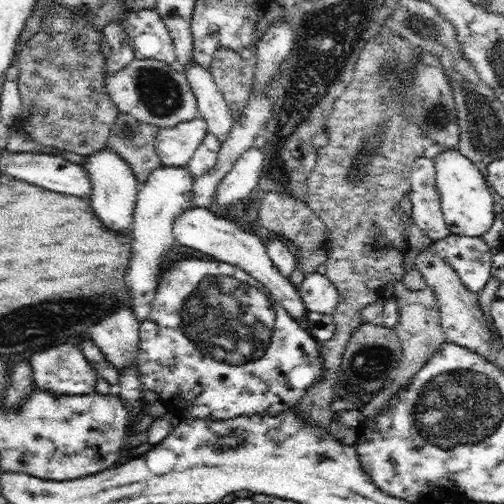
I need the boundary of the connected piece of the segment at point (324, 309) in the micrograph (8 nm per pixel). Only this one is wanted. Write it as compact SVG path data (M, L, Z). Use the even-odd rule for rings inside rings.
M318 272L306 276L299 294L308 312L332 314L338 305L338 290L324 274Z

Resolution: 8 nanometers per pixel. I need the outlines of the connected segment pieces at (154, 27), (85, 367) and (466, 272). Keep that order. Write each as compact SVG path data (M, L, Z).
M156 8L130 10L121 24L129 36L132 50L135 50L135 58L155 58L168 65L176 65L173 40Z
M78 343L56 346L52 350L35 353L28 360L32 365L32 380L36 389L52 394L88 394L96 390L96 371L80 350Z
M450 233L442 240L433 241L427 248L445 258L462 283L474 293L484 289L492 277L492 253L482 237Z

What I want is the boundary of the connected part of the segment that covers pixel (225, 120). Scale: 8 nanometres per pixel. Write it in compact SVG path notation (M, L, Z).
M192 60L188 66L184 66L183 72L196 97L198 113L207 122L207 132L216 136L221 144L232 130L234 122L232 110L208 69Z

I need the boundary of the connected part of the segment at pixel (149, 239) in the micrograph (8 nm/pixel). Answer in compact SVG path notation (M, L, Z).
M160 166L148 174L148 180L140 184L137 194L132 223L132 258L130 266L124 272L126 286L132 296L132 311L140 323L149 318L152 302L157 292L159 278L163 271L164 254L173 248L176 240L173 224L185 210L193 209L193 176L187 166Z

